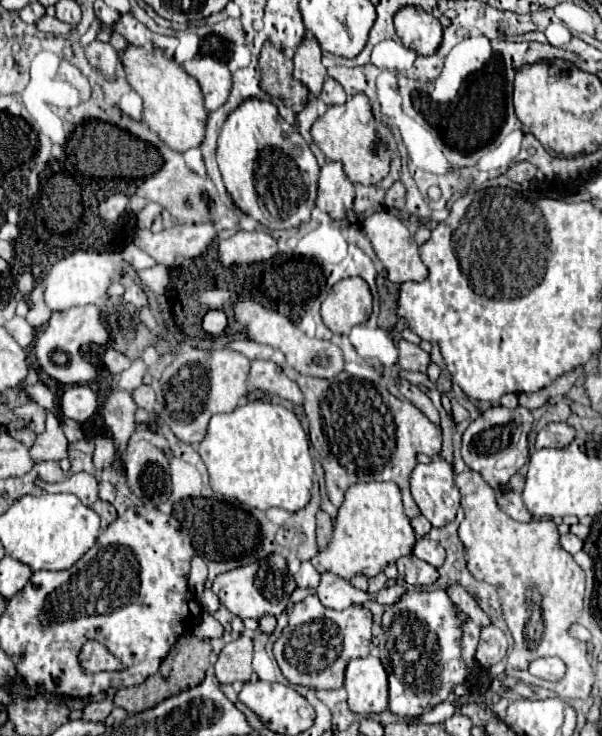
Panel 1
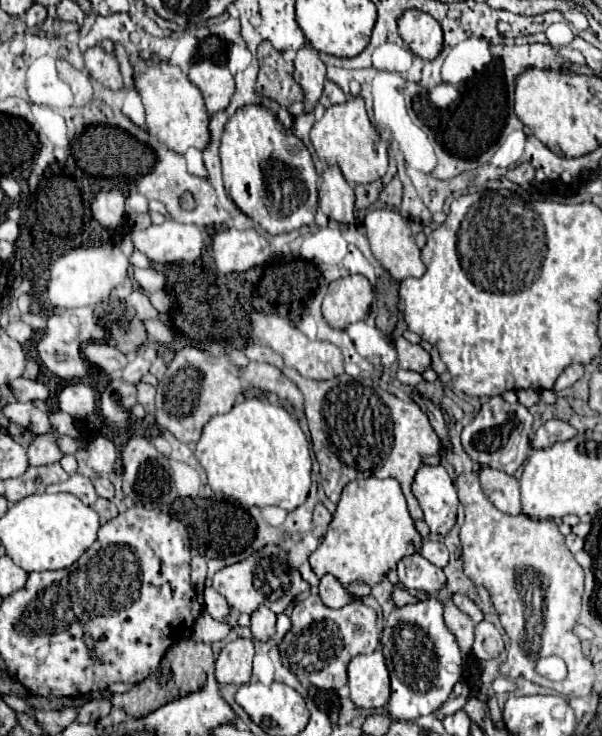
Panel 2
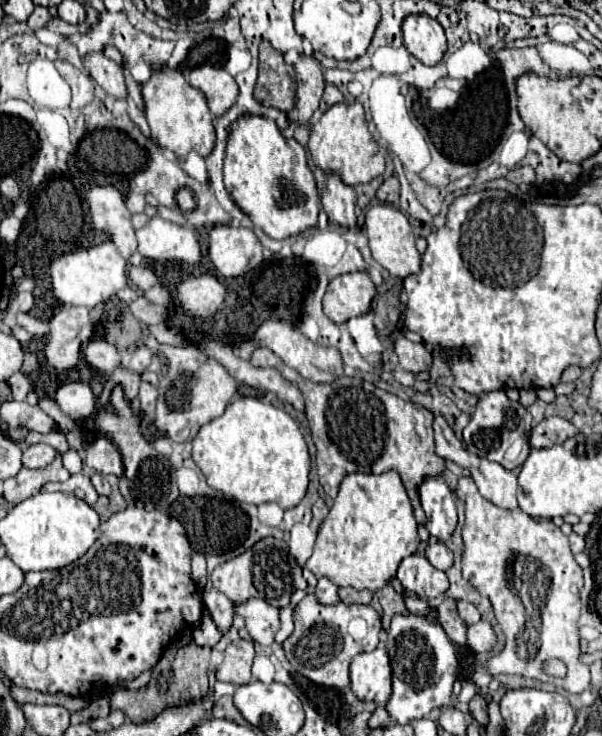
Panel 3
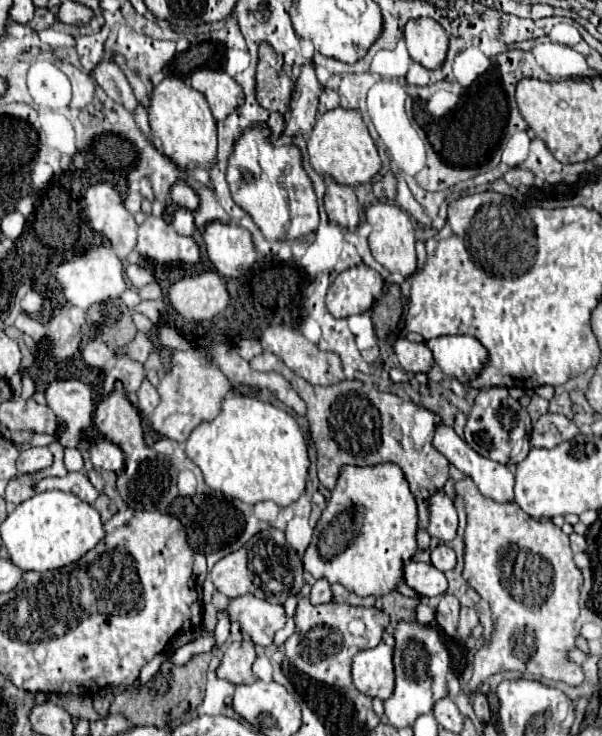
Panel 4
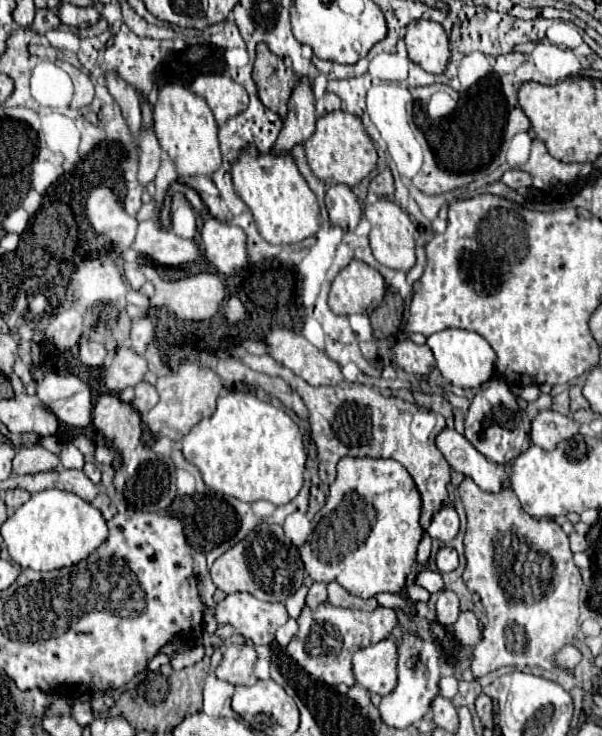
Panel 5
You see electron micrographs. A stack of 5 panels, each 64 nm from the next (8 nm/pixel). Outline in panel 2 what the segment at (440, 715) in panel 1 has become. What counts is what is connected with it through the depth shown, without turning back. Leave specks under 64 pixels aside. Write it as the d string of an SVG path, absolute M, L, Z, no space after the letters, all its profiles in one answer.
M470 690L467 691L466 694L458 696L456 698L450 698L442 708L440 708L440 714L442 716L448 716L448 714L454 714L454 712L458 712L460 708L463 708L463 706L468 701L467 697L470 696Z

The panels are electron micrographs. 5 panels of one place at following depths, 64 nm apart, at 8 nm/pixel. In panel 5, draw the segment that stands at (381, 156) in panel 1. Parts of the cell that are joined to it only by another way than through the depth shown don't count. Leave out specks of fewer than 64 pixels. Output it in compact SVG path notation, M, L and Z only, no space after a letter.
M342 110L326 114L324 118L316 120L316 132L304 142L306 162L310 170L328 184L348 184L356 186L362 178L366 178L372 168L376 166L376 150L366 134L362 122L352 118L352 114L344 114Z

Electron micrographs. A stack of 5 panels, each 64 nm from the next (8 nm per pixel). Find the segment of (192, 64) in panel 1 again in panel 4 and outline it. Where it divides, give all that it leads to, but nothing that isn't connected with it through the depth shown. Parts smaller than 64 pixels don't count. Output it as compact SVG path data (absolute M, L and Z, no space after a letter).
M198 70L190 76L190 86L204 94L216 120L224 120L244 102L242 86L226 72Z

